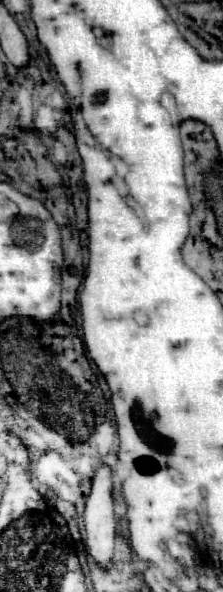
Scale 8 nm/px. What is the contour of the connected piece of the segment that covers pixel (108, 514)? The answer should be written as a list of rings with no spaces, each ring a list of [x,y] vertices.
[[[102,463],[92,479],[92,491],[84,511],[86,549],[94,561],[106,567],[114,553],[114,501],[112,501],[112,471]]]

